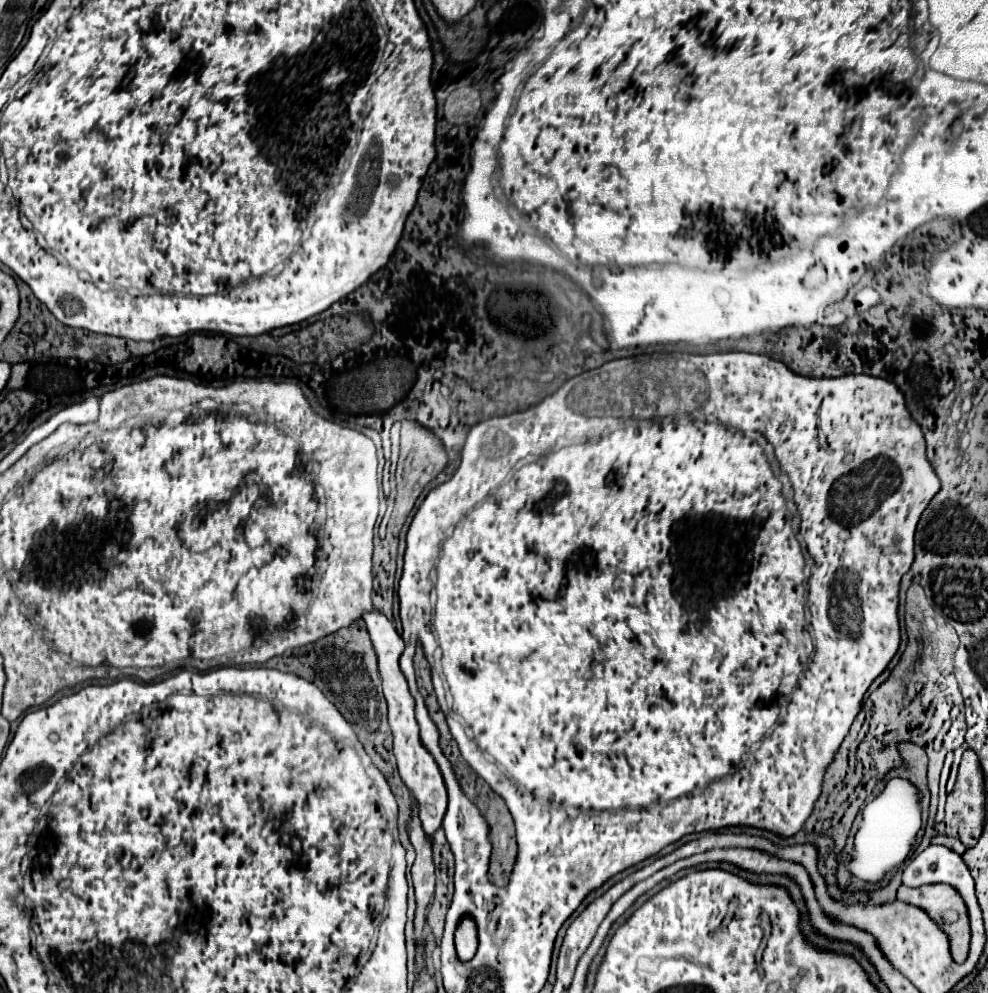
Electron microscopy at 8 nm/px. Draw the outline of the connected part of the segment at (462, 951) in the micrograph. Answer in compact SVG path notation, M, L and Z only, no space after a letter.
M464 917L456 929L456 953L462 961L470 961L476 953L478 937L476 937L476 921L470 917Z

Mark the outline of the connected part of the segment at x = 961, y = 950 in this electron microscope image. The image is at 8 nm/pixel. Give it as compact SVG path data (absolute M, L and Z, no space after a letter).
M924 885L924 887L898 887L900 901L918 905L930 913L932 919L942 923L950 937L950 951L958 963L966 961L970 949L970 923L968 909L960 893L950 885Z

